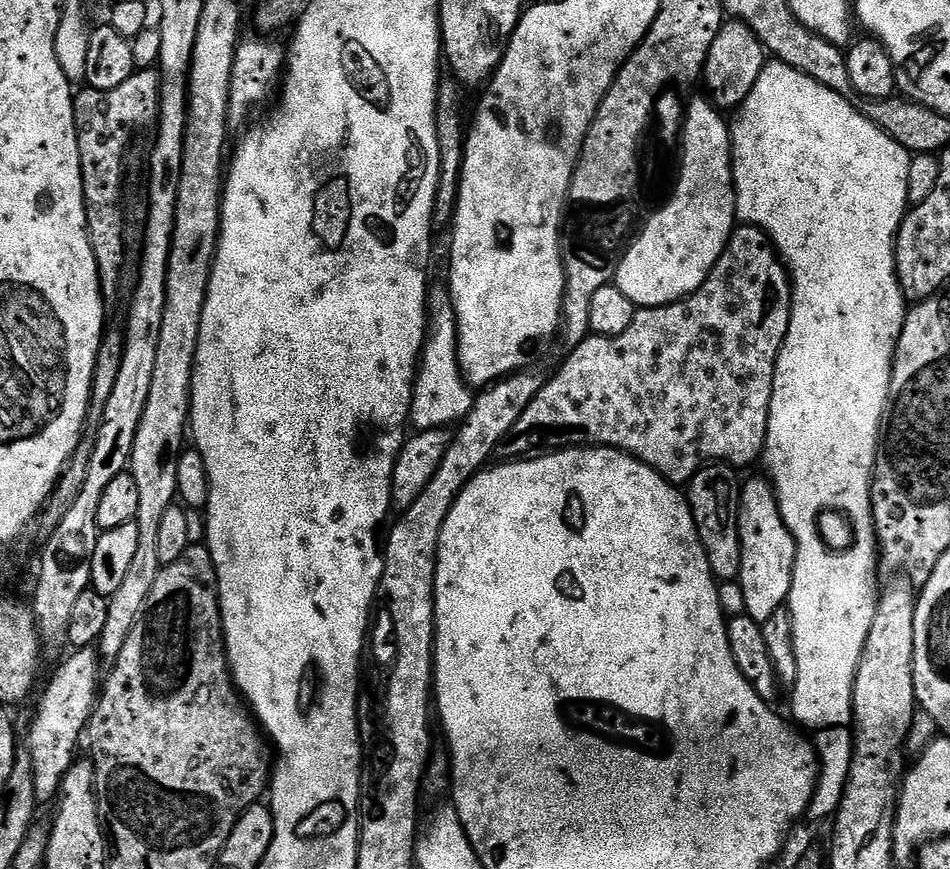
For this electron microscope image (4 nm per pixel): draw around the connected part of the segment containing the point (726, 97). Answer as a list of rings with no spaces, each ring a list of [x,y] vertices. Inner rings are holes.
[[[725,19],[704,63],[702,84],[708,87],[707,99],[721,110],[739,108],[740,103],[750,94],[750,90],[754,90],[754,82],[758,82],[758,74],[762,74],[765,63],[766,49],[758,34],[754,34],[754,30],[740,20]]]

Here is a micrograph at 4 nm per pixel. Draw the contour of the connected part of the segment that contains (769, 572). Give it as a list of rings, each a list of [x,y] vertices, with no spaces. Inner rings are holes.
[[[767,479],[743,481],[740,489],[738,534],[742,550],[738,583],[746,597],[746,615],[762,625],[774,615],[774,610],[787,605],[796,561],[796,543],[790,530],[782,522],[776,490]]]

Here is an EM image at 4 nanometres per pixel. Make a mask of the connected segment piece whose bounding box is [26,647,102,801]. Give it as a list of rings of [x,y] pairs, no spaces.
[[[77,648],[71,654],[73,656],[69,660],[64,660],[57,666],[56,677],[49,682],[48,689],[36,708],[32,729],[28,732],[26,755],[34,765],[36,795],[41,801],[51,801],[59,793],[60,781],[77,759],[76,743],[79,740],[81,743],[98,700],[96,675],[100,672],[99,666],[101,667],[102,661],[97,649]]]

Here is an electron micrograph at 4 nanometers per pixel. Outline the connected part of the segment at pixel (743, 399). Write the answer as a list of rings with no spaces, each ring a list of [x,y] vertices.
[[[737,226],[732,230],[732,236],[724,247],[724,252],[718,258],[714,270],[706,278],[706,282],[693,296],[687,296],[666,306],[657,308],[640,308],[634,314],[634,322],[630,327],[617,336],[598,336],[589,334],[581,344],[567,353],[564,365],[553,376],[549,375],[544,381],[542,390],[538,390],[538,398],[522,410],[522,418],[514,422],[514,430],[510,430],[508,437],[498,449],[501,461],[507,462],[517,458],[527,457],[529,454],[539,453],[541,450],[559,450],[562,448],[583,448],[585,446],[599,446],[602,448],[619,448],[621,452],[640,460],[650,466],[658,474],[662,474],[677,486],[687,485],[688,481],[706,464],[723,462],[743,470],[747,464],[761,459],[766,434],[768,433],[768,419],[770,418],[770,398],[774,390],[774,370],[776,359],[784,345],[784,339],[790,326],[792,313],[792,281],[787,267],[780,259],[772,241],[768,239],[760,228],[751,226]]]

